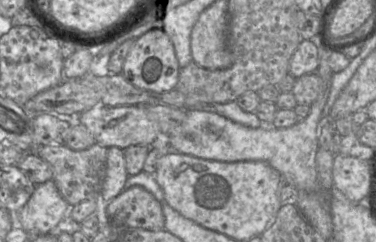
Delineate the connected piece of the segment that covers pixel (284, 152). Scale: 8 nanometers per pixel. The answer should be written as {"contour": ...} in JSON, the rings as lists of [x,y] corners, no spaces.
{"contour":[[[322,83],[321,93],[310,105],[306,118],[289,128],[250,128],[235,123],[217,113],[199,109],[186,110],[183,124],[172,131],[169,141],[178,153],[207,160],[222,162],[264,161],[287,178],[298,191],[313,192],[318,189],[316,153],[318,139],[328,116],[323,116],[323,109],[330,93],[331,83]]]}

